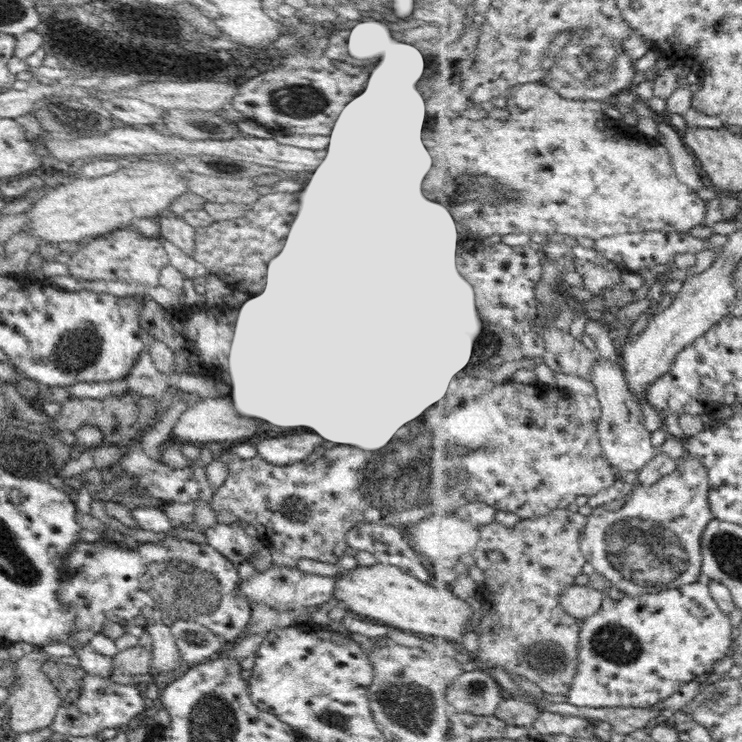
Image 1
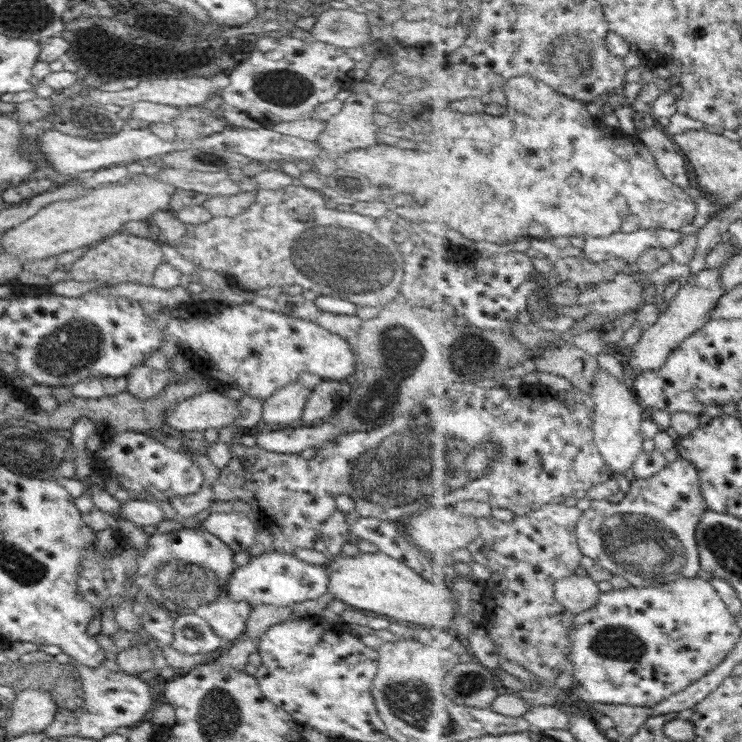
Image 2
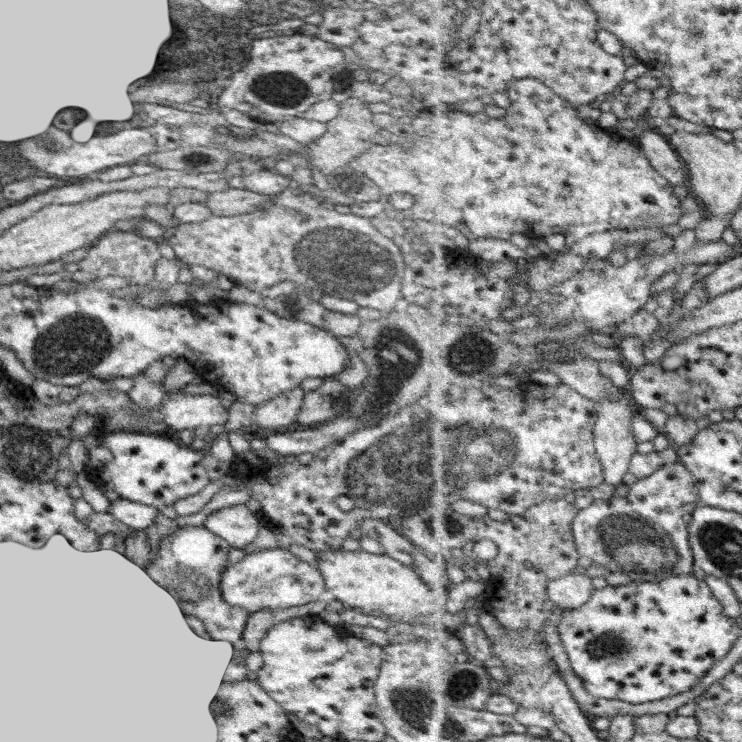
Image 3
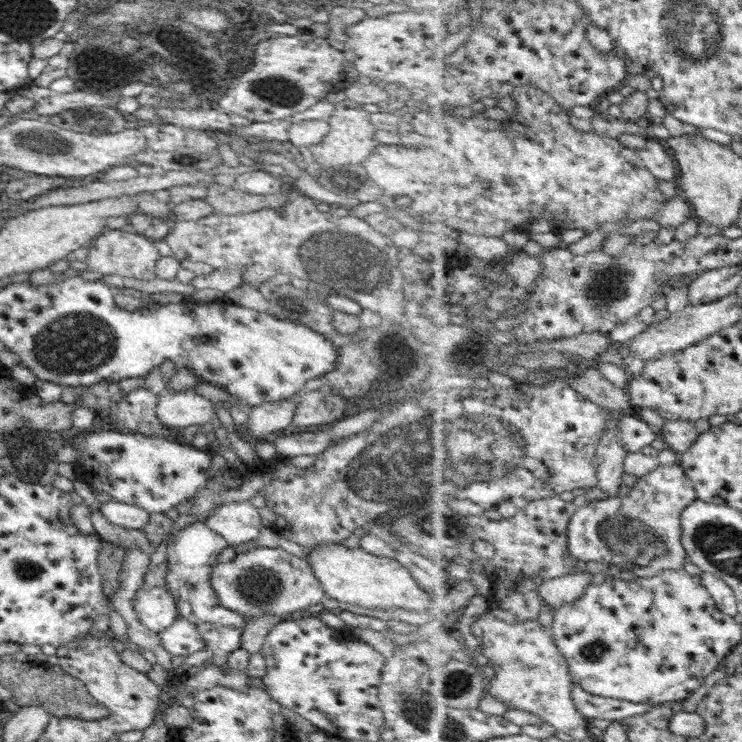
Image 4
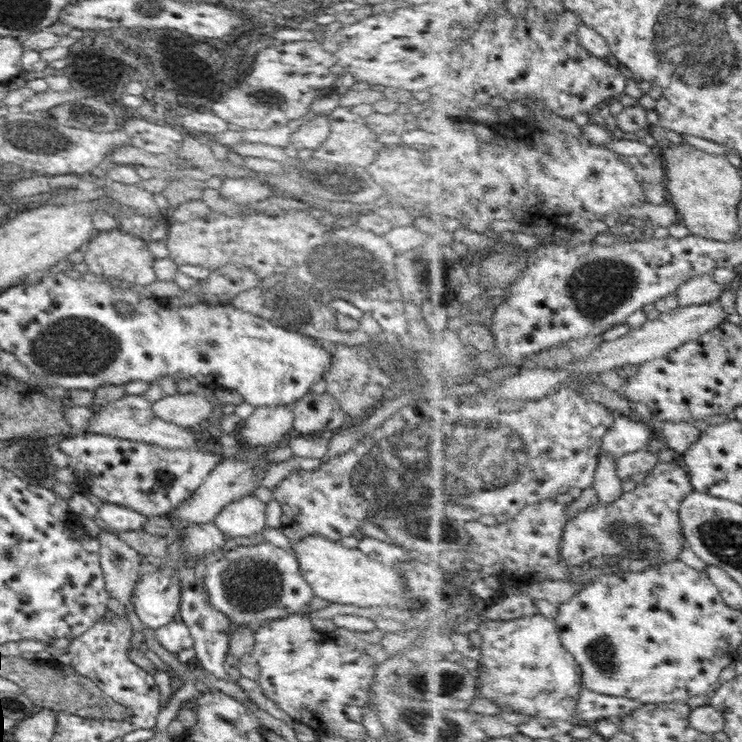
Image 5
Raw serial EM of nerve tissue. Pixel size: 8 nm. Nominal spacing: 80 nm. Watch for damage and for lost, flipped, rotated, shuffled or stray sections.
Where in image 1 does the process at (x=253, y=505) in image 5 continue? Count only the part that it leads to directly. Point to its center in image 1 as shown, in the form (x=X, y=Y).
(x=230, y=542)

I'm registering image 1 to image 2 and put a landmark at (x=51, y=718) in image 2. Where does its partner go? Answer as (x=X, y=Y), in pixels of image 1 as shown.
(x=51, y=720)

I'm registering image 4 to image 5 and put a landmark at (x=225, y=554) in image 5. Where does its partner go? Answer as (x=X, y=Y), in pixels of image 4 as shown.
(x=227, y=556)

